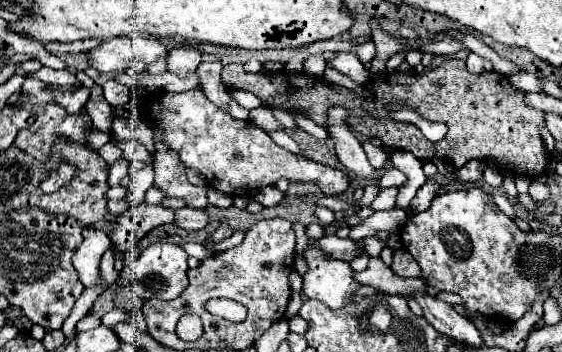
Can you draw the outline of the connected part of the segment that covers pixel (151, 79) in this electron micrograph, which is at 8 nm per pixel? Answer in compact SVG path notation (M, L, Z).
M163 72L163 74L137 74L137 76L128 76L125 73L117 73L115 80L129 86L139 86L145 90L169 90L169 92L185 92L193 88L201 88L199 84L199 74L191 72L187 76L177 76L173 72Z

